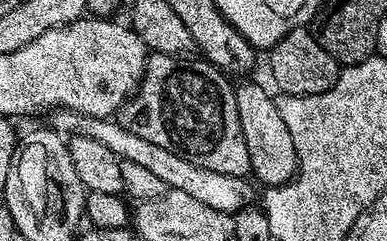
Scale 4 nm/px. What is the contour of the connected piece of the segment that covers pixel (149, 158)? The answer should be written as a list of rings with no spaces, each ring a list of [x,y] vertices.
[[[72,109],[54,110],[50,117],[50,128],[56,133],[97,139],[97,143],[105,143],[105,147],[109,147],[109,151],[117,155],[120,161],[138,163],[141,167],[148,168],[153,175],[157,175],[157,179],[161,179],[161,183],[167,185],[168,189],[183,191],[185,195],[208,204],[213,210],[233,215],[254,202],[252,201],[255,195],[254,184],[248,178],[222,175],[220,172],[198,167],[181,155],[168,151],[166,147],[157,147],[157,143],[149,143],[149,139],[141,139],[141,135],[133,135],[133,131],[119,124],[118,120],[106,117],[86,117]]]

